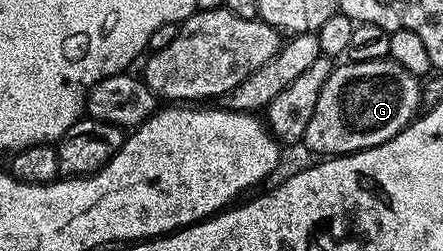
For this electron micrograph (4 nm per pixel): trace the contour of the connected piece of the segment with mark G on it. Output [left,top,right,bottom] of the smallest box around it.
[302,57,424,157]

